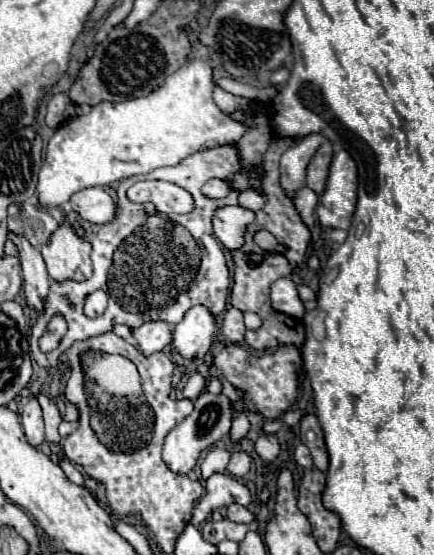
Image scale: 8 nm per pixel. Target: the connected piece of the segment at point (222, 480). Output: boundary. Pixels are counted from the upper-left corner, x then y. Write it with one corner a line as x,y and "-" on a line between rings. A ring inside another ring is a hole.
225,472
211,474
205,484
205,496
195,506
191,524
201,526
201,522
207,518
207,514
211,514
211,510
221,508
221,506
229,506
231,502
247,506
251,502
251,494
249,494
247,486
237,482
233,476
229,476

